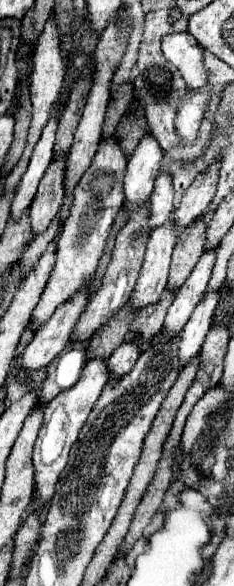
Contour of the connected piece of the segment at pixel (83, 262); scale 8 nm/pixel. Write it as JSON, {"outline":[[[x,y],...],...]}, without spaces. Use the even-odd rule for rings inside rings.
{"outline":[[[116,136],[102,138],[94,162],[90,170],[86,170],[82,182],[78,182],[78,190],[74,190],[74,206],[70,208],[70,218],[66,218],[66,226],[62,228],[62,238],[58,240],[56,264],[50,272],[50,280],[42,292],[38,306],[32,312],[32,322],[42,326],[46,318],[50,318],[58,304],[66,302],[76,290],[80,290],[96,272],[100,256],[104,252],[106,238],[112,230],[114,218],[124,202],[122,182],[126,176],[126,154],[120,148]]]}

